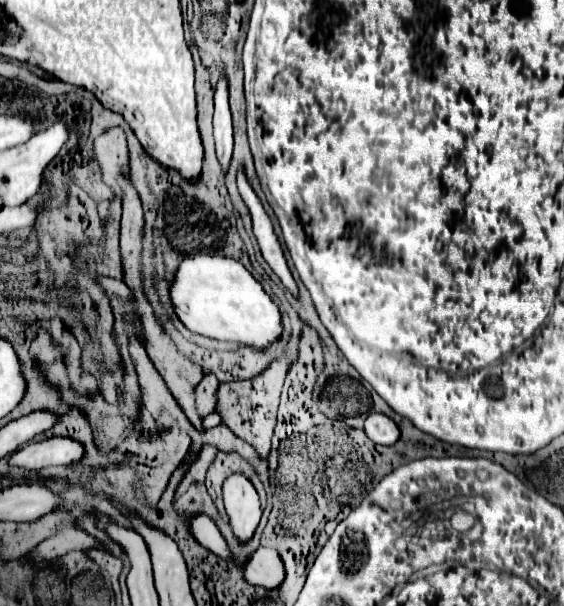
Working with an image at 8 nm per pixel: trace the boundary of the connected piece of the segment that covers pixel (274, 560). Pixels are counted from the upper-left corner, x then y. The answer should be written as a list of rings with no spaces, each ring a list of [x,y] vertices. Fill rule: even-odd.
[[[260,546],[246,564],[246,580],[266,590],[278,588],[286,578],[284,562],[274,548]]]

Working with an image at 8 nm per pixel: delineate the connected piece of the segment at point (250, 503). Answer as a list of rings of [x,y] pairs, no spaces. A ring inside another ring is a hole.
[[[232,474],[224,482],[224,506],[236,540],[240,544],[246,544],[252,538],[262,516],[258,494],[246,476]]]

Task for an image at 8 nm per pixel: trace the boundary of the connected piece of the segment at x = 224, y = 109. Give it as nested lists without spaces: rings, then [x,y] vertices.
[[[222,76],[216,84],[214,92],[214,140],[216,140],[216,154],[224,168],[228,170],[230,158],[232,158],[232,118],[230,118],[230,106],[228,106],[228,80]]]

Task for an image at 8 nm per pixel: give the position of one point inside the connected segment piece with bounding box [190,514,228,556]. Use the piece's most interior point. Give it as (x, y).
(204, 530)

